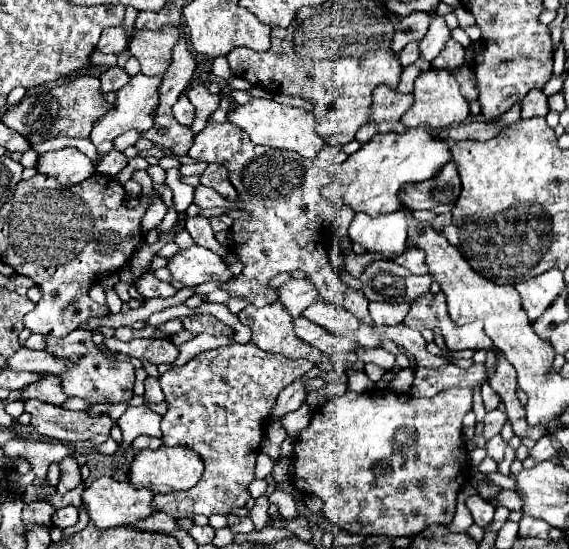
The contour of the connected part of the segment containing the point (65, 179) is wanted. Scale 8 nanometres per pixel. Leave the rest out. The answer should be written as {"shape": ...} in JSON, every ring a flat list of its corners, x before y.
{"shape":[[63,148,63,150,41,154,37,158,35,170,39,174,55,176,57,182,63,186,79,184,87,180,91,174,95,174,91,160,77,148]]}

